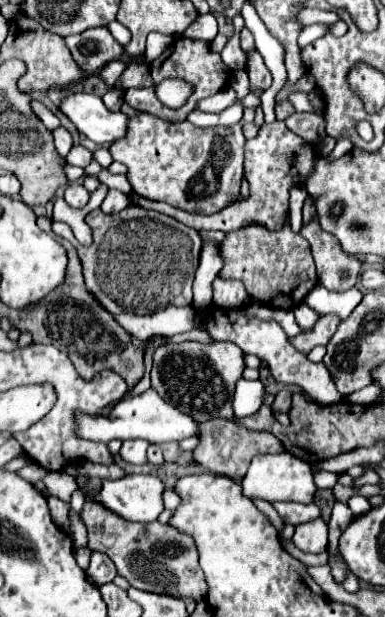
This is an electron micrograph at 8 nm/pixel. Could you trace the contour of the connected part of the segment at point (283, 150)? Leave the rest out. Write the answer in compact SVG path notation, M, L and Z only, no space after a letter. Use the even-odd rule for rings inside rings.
M277 120L273 124L263 124L259 134L253 140L247 140L245 144L245 178L249 180L249 190L251 190L247 200L237 200L231 206L211 215L181 212L163 202L141 200L141 196L135 196L135 202L141 204L143 208L169 214L187 226L195 226L197 230L205 228L205 230L231 232L243 228L245 224L263 224L271 230L279 230L281 224L285 224L285 214L289 212L289 190L291 186L305 184L307 176L311 174L315 158L317 158L315 146L301 140L285 126L285 122Z

